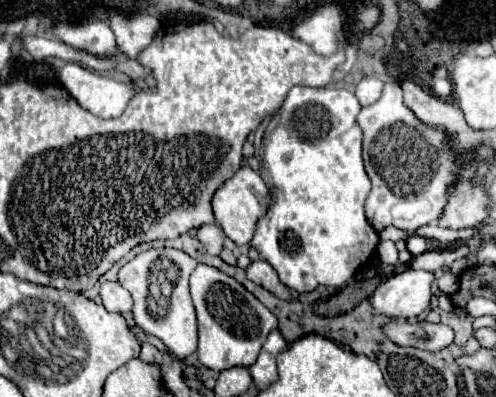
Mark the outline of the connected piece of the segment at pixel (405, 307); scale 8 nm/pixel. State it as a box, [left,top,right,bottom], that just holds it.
[372,268,432,320]

